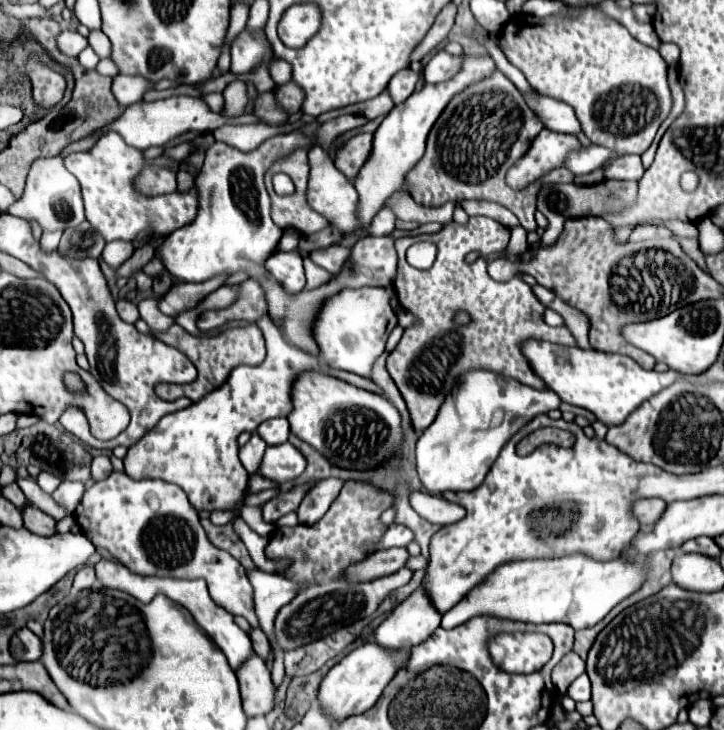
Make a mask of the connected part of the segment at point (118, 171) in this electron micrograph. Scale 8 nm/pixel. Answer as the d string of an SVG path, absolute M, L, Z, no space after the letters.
M107 132L95 142L95 146L91 150L73 152L65 158L67 170L71 174L75 174L75 178L81 184L85 216L103 234L103 238L107 242L133 240L143 230L149 230L153 236L167 236L173 230L193 222L193 218L197 216L195 188L191 188L185 194L173 192L173 194L165 194L165 196L157 196L157 198L145 198L133 188L135 176L149 164L167 166L171 170L179 168L179 162L161 158L161 156L155 160L145 160L143 152L125 144L125 140L117 132Z

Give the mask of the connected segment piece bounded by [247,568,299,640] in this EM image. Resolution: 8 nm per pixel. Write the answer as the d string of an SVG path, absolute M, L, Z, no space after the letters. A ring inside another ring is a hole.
M259 568L247 570L247 578L255 590L255 614L259 618L261 630L267 638L273 638L273 620L281 606L289 604L297 596L299 584L291 582L279 574L269 574Z

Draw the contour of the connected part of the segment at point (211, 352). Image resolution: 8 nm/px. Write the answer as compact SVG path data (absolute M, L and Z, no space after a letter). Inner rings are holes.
M173 324L167 332L159 334L157 338L163 340L167 346L173 346L173 348L181 350L187 358L191 358L191 362L195 364L195 368L199 372L197 374L197 380L191 382L191 384L181 384L181 386L157 384L155 386L155 392L163 400L177 400L181 396L187 396L193 402L197 402L205 394L209 394L215 388L219 388L227 380L227 376L229 376L229 372L233 368L237 368L241 364L257 366L257 364L261 364L265 360L265 340L263 340L261 330L255 324L253 326L247 326L247 328L231 328L231 330L225 330L225 332L221 332L215 338L197 338L197 336L191 336L189 332L185 332L179 324Z

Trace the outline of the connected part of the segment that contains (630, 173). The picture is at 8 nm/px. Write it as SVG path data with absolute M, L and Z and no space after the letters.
M623 156L623 158L607 160L601 166L601 170L605 178L611 178L611 180L639 180L645 172L639 156Z

